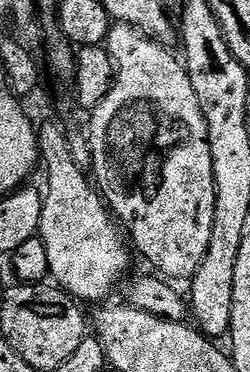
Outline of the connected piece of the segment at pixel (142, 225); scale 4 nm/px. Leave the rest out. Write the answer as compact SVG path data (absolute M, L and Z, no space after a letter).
M115 23L106 35L104 47L114 59L114 84L104 102L100 102L88 116L93 179L107 209L120 224L122 219L121 227L130 231L139 254L155 268L153 271L174 282L185 281L194 275L204 258L204 245L212 238L214 225L210 139L206 136L206 119L200 110L196 90L192 90L183 61L179 57L177 60L167 45L157 44L132 26Z

